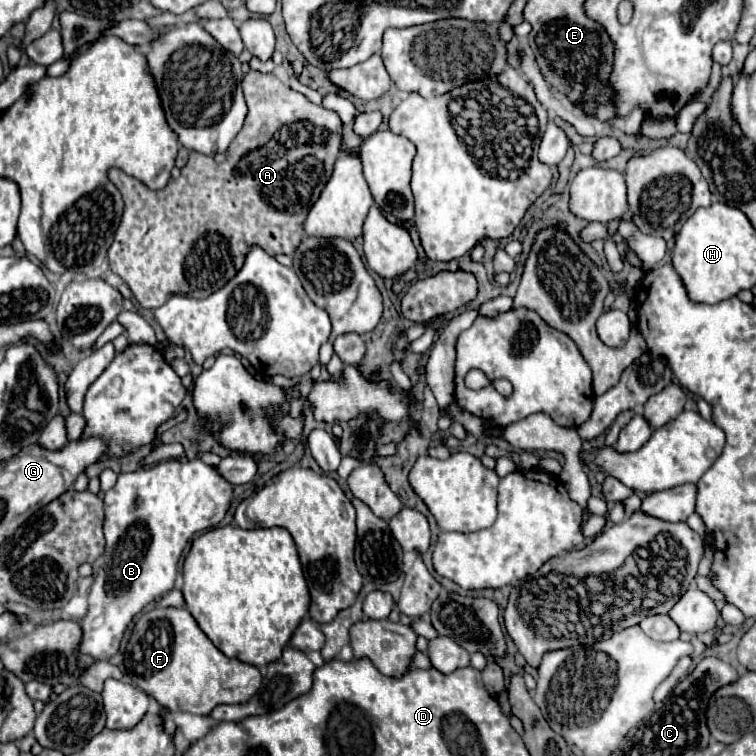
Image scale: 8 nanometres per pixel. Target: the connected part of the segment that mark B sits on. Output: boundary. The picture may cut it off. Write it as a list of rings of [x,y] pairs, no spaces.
[[[199,458],[167,460],[147,470],[119,474],[117,484],[105,492],[103,500],[105,502],[103,530],[107,546],[105,552],[95,562],[97,578],[89,594],[89,612],[81,622],[83,628],[83,642],[79,648],[81,652],[91,654],[95,660],[109,660],[113,654],[117,654],[119,642],[131,618],[139,614],[149,602],[159,600],[173,588],[179,558],[191,536],[197,532],[205,532],[223,520],[231,504],[231,492],[233,486],[227,480],[221,480],[221,476],[217,476],[217,470],[213,466],[203,464]]]

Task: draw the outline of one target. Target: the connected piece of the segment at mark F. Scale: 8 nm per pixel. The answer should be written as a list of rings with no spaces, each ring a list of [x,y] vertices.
[[[153,608],[135,622],[125,648],[125,670],[131,676],[133,684],[147,696],[155,698],[161,708],[191,714],[211,714],[211,710],[219,704],[243,704],[261,686],[259,670],[251,664],[245,664],[237,658],[227,658],[223,652],[219,652],[213,642],[199,630],[197,622],[185,608]]]

